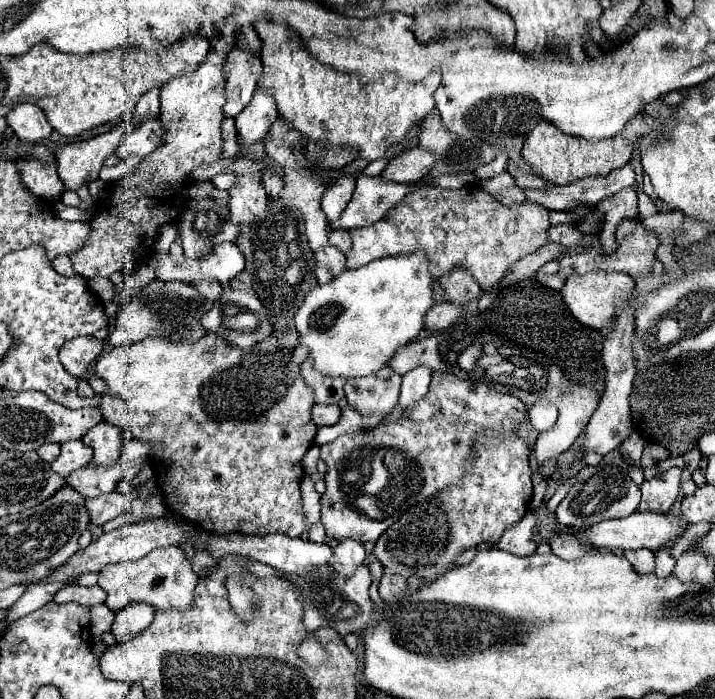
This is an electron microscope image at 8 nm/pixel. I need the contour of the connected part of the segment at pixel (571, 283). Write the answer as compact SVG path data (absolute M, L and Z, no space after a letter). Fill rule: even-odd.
M591 271L587 275L571 275L561 289L563 301L569 305L571 313L587 327L593 329L607 329L613 325L613 317L617 307L623 301L629 301L635 295L635 281L627 273L605 273L605 271Z

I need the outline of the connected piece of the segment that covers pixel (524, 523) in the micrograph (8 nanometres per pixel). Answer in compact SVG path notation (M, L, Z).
M527 513L519 523L515 523L511 529L505 529L505 533L501 535L501 539L495 543L497 549L509 551L513 555L525 557L525 555L533 555L537 549L537 519L533 513Z

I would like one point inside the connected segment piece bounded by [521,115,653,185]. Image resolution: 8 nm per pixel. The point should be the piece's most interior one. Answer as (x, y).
(560, 159)

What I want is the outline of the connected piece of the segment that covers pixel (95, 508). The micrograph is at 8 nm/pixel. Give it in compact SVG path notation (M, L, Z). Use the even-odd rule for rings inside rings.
M107 493L107 495L99 495L93 499L85 499L85 509L89 511L91 523L95 525L103 525L109 519L125 513L131 507L131 497L123 495L123 493Z

